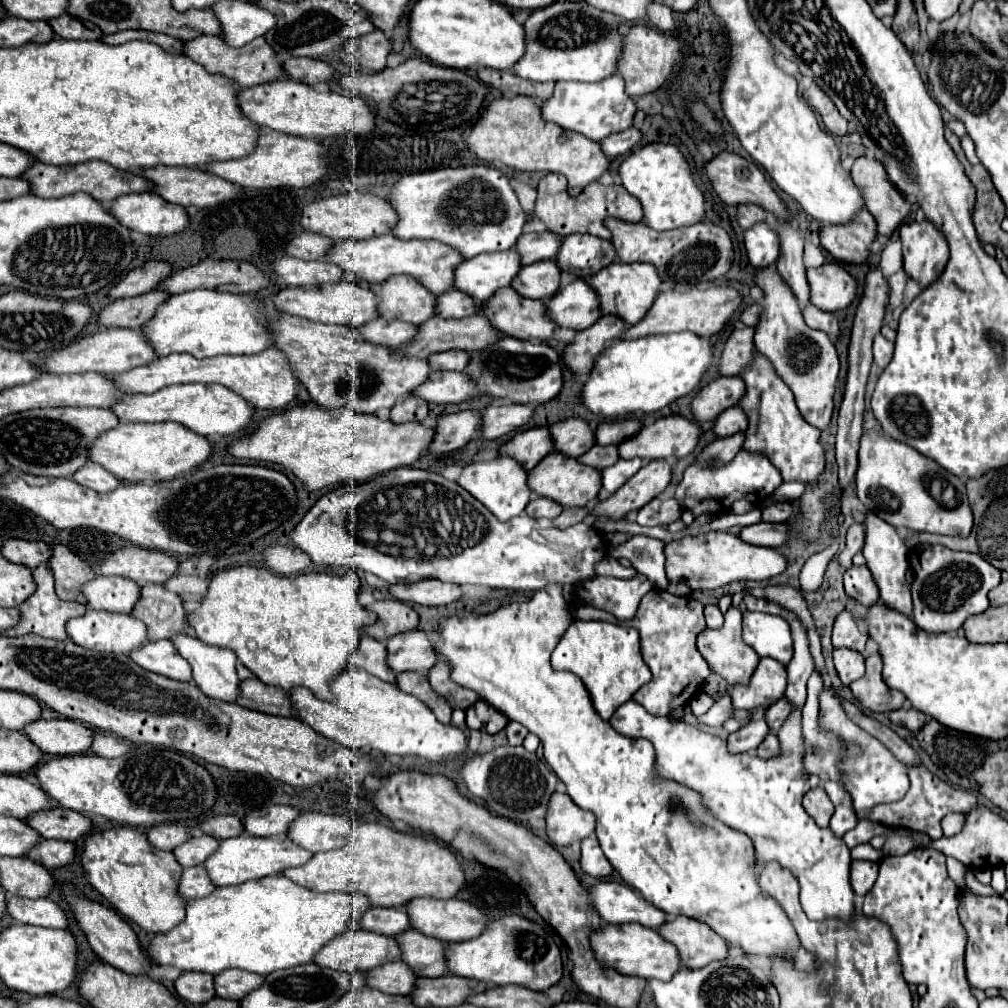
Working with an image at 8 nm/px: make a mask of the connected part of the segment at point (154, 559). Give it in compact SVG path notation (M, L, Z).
M137 545L121 547L111 553L101 565L97 565L99 575L119 575L133 579L139 585L145 583L165 583L177 571L177 561L161 551L143 549Z

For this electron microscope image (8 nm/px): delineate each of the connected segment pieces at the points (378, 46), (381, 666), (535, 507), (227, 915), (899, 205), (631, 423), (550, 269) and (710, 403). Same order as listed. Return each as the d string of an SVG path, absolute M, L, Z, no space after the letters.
M375 29L373 33L367 33L359 37L357 41L347 43L347 61L351 65L363 67L367 71L381 71L387 67L387 55L391 53L393 45L391 39L385 37L383 31Z
M361 635L361 641L351 657L351 663L359 669L365 669L367 673L379 677L379 679L385 679L385 681L391 681L395 683L395 675L391 673L391 669L387 667L385 663L385 657L387 657L387 649L385 649L385 643L381 641L375 641L373 637L369 635Z
M533 497L525 509L525 513L533 519L555 519L561 513L561 505L547 499L547 497Z
M285 875L263 877L261 881L245 881L235 887L215 889L209 897L191 899L187 917L175 929L155 935L149 945L149 957L157 965L173 965L181 971L203 971L217 975L225 969L243 969L259 975L269 975L277 969L289 969L311 963L315 955L335 937L339 937L351 921L371 909L371 903L361 893L315 893L305 889Z
M867 157L855 159L851 177L861 187L865 205L877 221L877 233L891 235L911 213L909 199L895 189L879 161Z
M629 417L629 419L621 419L621 421L603 421L599 423L597 431L595 431L595 437L597 437L597 443L599 445L619 445L621 441L637 435L641 431L643 423L635 417Z
M553 259L533 263L521 269L511 287L529 299L549 299L561 287L561 269Z
M719 377L695 395L691 403L693 415L697 421L713 421L725 409L737 405L743 395L745 383L741 377Z

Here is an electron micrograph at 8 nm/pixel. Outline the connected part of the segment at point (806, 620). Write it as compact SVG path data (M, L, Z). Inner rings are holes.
M785 583L785 585L763 585L763 587L755 587L751 593L755 597L763 597L763 599L773 601L773 603L781 605L783 609L795 613L795 617L803 623L803 627L807 631L809 651L811 651L811 657L815 661L815 669L817 669L817 673L821 673L825 685L831 687L831 681L829 681L827 669L825 669L825 659L823 659L823 653L821 653L819 633L817 633L817 627L813 625L813 617L809 613L809 607L807 607L807 601L805 601L801 589Z

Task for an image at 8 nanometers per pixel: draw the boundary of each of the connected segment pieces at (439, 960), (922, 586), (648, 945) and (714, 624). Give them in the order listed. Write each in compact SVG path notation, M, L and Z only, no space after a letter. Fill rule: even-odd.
M409 929L397 935L397 943L403 951L403 961L419 975L419 977L441 977L449 975L445 949L447 943L441 939L423 935L415 929Z
M925 545L925 547L913 549L909 563L911 563L911 569L915 571L915 581L911 583L913 621L917 627L921 627L927 633L955 633L967 621L967 617L983 613L989 607L987 593L989 589L1001 583L1001 573L983 557L979 557L977 553L951 551L945 545Z
M603 925L601 931L591 935L591 949L595 951L601 963L615 967L619 973L641 977L641 979L659 979L669 981L681 967L681 957L673 943L665 941L659 931L643 925Z
M705 605L705 619L707 619L707 627L717 629L723 625L723 613L717 605Z

